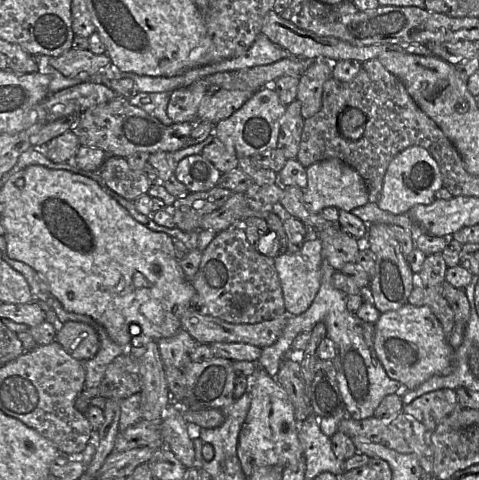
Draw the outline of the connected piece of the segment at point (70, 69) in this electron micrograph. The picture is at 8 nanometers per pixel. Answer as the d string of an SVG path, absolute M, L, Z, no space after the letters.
M71 48L59 57L50 57L50 65L65 77L75 77L81 73L96 74L107 70L111 60L107 54L94 54L89 49Z

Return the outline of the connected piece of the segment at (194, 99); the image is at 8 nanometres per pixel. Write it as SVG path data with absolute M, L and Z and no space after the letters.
M193 83L170 92L167 114L174 123L196 123L200 103L208 92L204 84Z

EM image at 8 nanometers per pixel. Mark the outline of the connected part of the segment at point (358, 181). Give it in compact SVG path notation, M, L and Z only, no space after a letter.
M330 158L316 162L306 168L306 175L307 186L303 189L303 199L307 209L313 213L321 213L326 207L350 212L369 202L368 190L362 177L339 159Z

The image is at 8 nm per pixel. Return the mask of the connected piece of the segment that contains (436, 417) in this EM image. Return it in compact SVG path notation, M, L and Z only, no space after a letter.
M439 389L426 393L410 404L404 405L402 412L415 418L432 433L436 427L458 407L454 389Z

